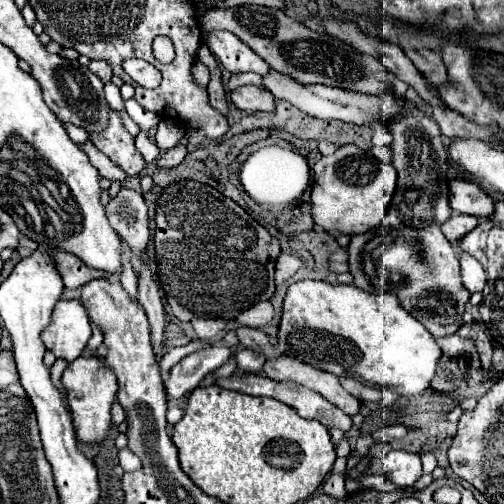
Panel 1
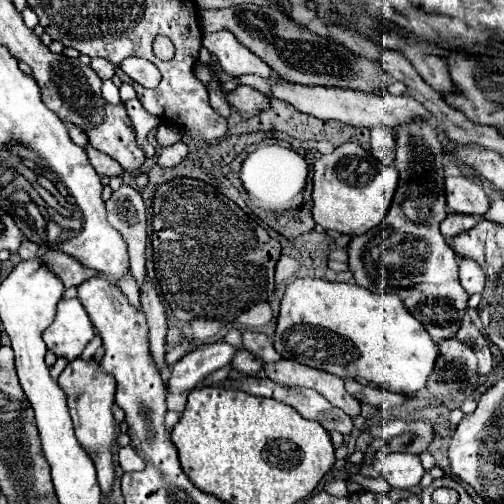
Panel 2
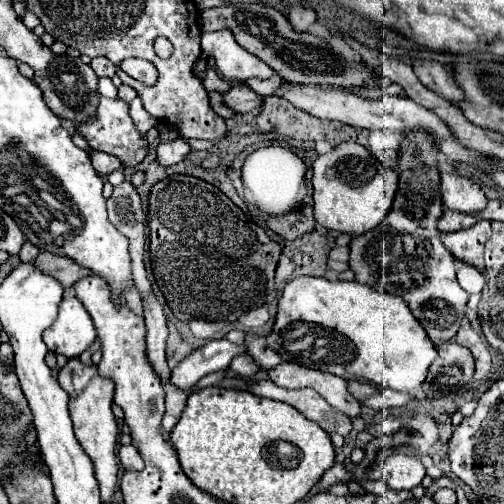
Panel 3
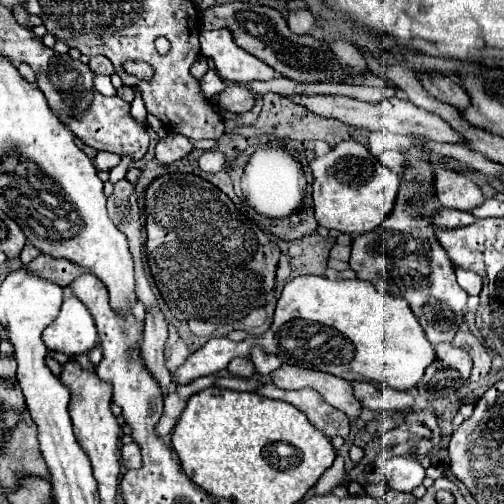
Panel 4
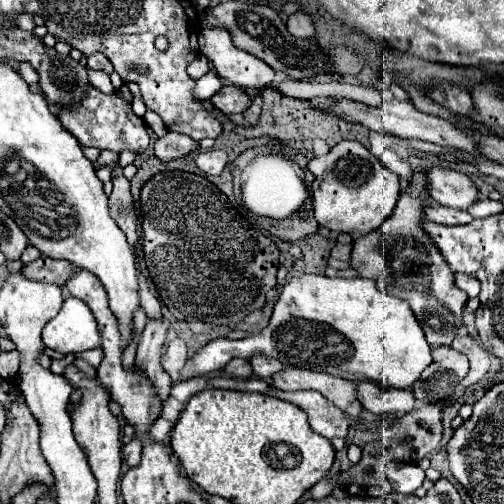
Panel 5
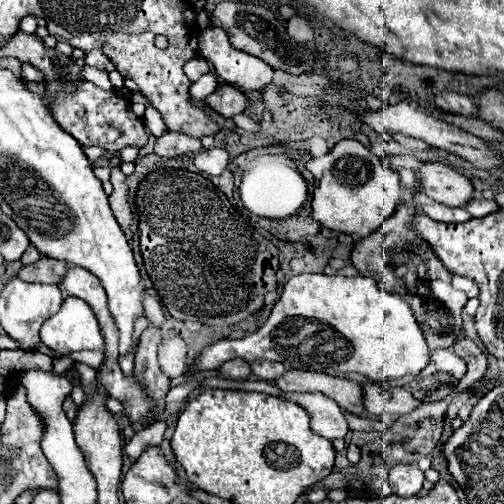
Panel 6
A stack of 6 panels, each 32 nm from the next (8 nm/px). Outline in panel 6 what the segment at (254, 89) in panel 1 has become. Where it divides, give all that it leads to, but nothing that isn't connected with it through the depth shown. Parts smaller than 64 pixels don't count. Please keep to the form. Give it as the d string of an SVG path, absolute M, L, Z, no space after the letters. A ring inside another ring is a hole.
M220 84L218 90L206 98L206 104L216 112L220 112L224 118L232 118L244 112L244 108L248 106L248 98L240 88L230 84Z

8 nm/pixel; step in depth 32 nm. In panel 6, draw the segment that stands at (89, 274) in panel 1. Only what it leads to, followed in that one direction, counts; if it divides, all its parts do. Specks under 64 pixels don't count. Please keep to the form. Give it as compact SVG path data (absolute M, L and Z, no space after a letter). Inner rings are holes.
M42 256L36 264L22 266L18 276L28 282L40 282L40 284L60 284L64 278L64 272L68 270L68 264L64 260L54 260L48 256Z

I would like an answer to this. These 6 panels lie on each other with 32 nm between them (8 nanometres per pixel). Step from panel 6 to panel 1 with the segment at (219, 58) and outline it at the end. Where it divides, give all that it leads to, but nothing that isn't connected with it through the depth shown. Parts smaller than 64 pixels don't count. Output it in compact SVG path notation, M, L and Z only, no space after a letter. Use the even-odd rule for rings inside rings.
M216 30L208 36L210 52L228 72L256 72L264 76L270 70L270 66L252 48L248 48L248 44L240 42L236 34L228 30Z

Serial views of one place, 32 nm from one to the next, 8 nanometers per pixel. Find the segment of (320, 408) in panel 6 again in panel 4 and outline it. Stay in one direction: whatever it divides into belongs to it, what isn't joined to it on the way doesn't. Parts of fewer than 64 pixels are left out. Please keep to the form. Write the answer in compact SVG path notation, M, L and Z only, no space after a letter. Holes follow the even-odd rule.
M264 382L262 388L256 390L256 394L266 396L266 398L274 398L274 400L282 400L282 402L288 402L288 404L296 406L328 438L332 438L336 434L342 436L342 438L346 438L348 432L350 432L350 418L344 412L340 412L334 406L330 406L312 388L282 390L282 388L276 388L272 382Z

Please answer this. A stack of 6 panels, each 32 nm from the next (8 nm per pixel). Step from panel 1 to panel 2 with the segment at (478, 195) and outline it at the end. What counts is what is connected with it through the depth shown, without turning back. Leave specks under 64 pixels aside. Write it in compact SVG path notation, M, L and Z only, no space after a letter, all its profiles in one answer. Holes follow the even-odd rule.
M446 176L446 202L454 214L484 216L490 208L490 200L482 186L462 176Z

